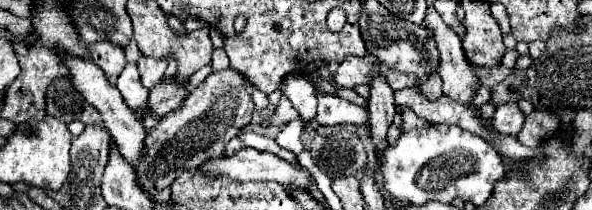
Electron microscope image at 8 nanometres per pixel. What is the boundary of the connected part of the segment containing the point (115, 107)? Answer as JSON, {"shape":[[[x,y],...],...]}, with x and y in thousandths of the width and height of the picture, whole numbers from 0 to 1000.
{"shape":[[[118,267],[118,276],[111,276],[111,295],[115,295],[115,324],[118,324],[118,343],[122,343],[125,419],[132,419],[135,448],[145,467],[145,486],[155,495],[155,505],[172,543],[176,600],[186,619],[189,657],[196,667],[199,714],[206,724],[206,743],[209,743],[223,790],[230,790],[230,781],[243,752],[243,695],[247,695],[243,676],[247,676],[247,648],[250,648],[243,581],[233,571],[233,562],[226,552],[226,533],[220,533],[220,524],[213,514],[213,486],[206,476],[199,419],[189,410],[189,400],[179,381],[176,343],[172,343],[155,286],[132,286],[132,276]]]}

